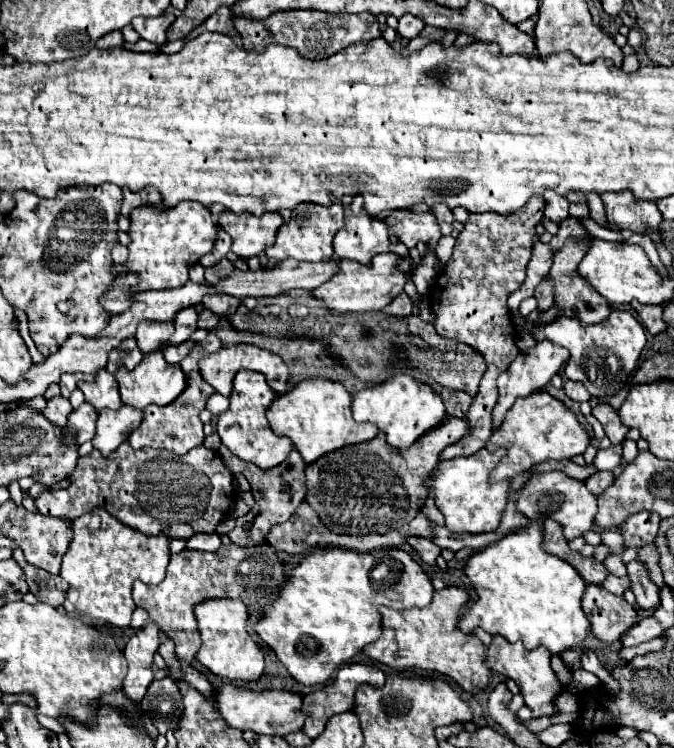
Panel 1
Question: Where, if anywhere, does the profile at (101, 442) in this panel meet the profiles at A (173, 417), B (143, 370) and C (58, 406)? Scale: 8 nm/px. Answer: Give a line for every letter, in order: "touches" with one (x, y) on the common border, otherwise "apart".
A: touches (137, 426)
B: touches (133, 407)
C: apart

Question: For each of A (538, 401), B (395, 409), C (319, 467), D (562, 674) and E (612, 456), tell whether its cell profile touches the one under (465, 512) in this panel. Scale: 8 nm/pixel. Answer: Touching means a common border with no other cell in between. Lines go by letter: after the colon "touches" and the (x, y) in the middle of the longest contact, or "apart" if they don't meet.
A: touches (497, 464)
B: apart
C: touches (429, 476)
D: apart
E: apart

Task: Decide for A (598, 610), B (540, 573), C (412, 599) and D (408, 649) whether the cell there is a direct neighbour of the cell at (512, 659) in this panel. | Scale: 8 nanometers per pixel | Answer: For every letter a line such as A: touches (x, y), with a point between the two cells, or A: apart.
A: apart
B: touches (523, 644)
C: apart
D: touches (487, 659)

